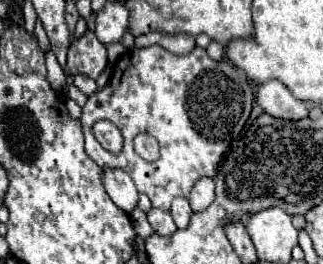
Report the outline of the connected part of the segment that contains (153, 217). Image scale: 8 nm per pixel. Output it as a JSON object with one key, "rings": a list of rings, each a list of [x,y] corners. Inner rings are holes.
{"rings":[[[152,209],[148,213],[148,221],[150,225],[154,227],[154,231],[158,235],[172,235],[176,231],[176,225],[172,221],[172,215],[168,211],[162,211],[162,209]]]}

